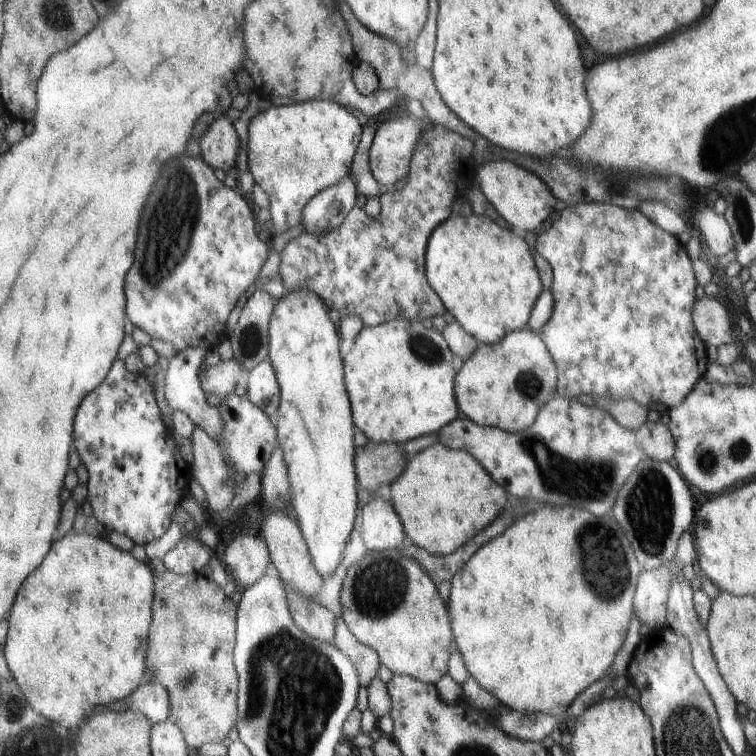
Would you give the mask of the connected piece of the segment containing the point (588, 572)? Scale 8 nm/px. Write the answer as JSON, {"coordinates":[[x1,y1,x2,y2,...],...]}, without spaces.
{"coordinates":[[550,505,534,506,530,513,517,518,504,533,500,534,500,537,484,545,454,578,449,610,456,646,466,662,468,673,480,688,496,697,505,710,562,718,564,712,568,712,568,706,573,704,582,692,607,674,616,654,624,644,632,620,637,583,642,572,624,530,621,530,620,524,612,514,596,517,586,510,572,508,572,506,564,506,564,508]]}

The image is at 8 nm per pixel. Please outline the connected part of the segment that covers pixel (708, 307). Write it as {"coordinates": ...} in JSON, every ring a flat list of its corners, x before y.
{"coordinates":[[701,292,694,302,694,327,705,344,716,348,737,336,724,304]]}

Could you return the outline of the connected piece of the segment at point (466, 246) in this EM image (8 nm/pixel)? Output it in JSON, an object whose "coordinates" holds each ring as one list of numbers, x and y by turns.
{"coordinates":[[471,214,468,218,455,215,450,220,438,226,431,239,432,246,428,246,427,276,431,286,443,299,447,310,468,330,468,334,481,343,500,342,506,334,523,330,536,300,544,290,528,244,524,246,522,238,512,234,510,229,502,230,499,222,485,215]]}

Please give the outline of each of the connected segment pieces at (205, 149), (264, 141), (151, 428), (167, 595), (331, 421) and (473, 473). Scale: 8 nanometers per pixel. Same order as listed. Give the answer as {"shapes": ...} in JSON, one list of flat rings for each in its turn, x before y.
{"shapes":[[[222,115,202,140,202,156,214,170,235,174,240,160,240,146,240,134,234,121]],[[312,99,290,106,274,106,251,120,248,144,249,169,256,184,263,188,270,200,274,235,294,232,294,228,302,224,308,204,320,192,340,184,344,178,352,174,364,132,365,127,360,124,358,114,329,99]],[[116,360,104,386,98,386,98,390,84,400,84,408,80,408,76,420,76,446,91,476,88,489,94,516,106,529,118,531,140,546,147,547,158,538,163,538,174,525,172,516,182,500,189,500,194,470,177,449,173,434,168,434,156,394,138,384,136,374,130,372,125,360]],[[167,569,164,573,156,572,156,621,154,622,154,630,152,630,152,670,148,670,149,676,152,678,151,681,154,683,162,684,168,691,169,696,169,721,175,723,185,735,188,744,192,749,200,752,204,746,208,744,220,744,224,743,226,738,229,738,232,734,232,730,238,729,240,724,240,672,238,666,236,666,235,652,237,648,237,632,239,629,239,610,240,604,235,604,231,596,225,594,224,588,215,582,215,580,207,573,197,574,176,574,172,570]],[[292,290,277,301,276,312,274,312,274,318,272,318,271,323,271,363,276,368,282,390,282,405,280,406,279,420,276,428,278,428,279,447,284,450,285,460,288,462,288,468,290,468,290,484,292,484,291,511,296,515,299,524,303,528,303,534,307,538,310,554,312,554,312,560,314,560,318,572,324,576,324,580,328,579,338,570,338,567,342,564,342,560,344,560,344,556,348,554,346,552,346,548,348,549,348,547,346,546,348,546,350,536,352,536,354,529,359,528,356,520,358,520,358,512,360,512,358,510,360,508,360,504,358,504,358,494,360,494,358,488,361,486,356,465,356,455,359,448,356,447,354,426,357,425,351,395,348,392,345,359,342,358,343,339,340,336,341,330,338,328,338,324,334,323,332,318,330,318,330,310,328,304,324,302,324,298,320,298,320,294,316,294,312,290,300,290,300,292,294,292]],[[441,442,415,455,404,476,394,482,392,488,392,502,403,519,408,537,416,545,437,556,452,555,467,546,477,533,487,529,503,513,509,500,506,488,499,486,468,450,450,448]]]}

